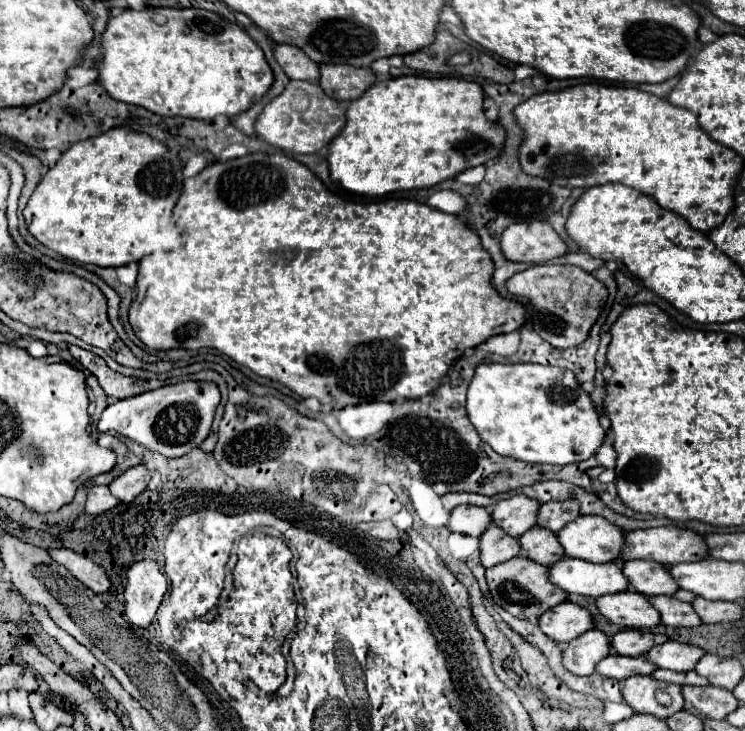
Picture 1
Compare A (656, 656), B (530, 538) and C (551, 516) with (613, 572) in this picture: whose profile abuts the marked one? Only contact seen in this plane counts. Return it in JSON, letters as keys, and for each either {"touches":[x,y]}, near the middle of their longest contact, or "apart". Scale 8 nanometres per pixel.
{"A":"apart","B":{"touches":[557,561]},"C":"apart"}

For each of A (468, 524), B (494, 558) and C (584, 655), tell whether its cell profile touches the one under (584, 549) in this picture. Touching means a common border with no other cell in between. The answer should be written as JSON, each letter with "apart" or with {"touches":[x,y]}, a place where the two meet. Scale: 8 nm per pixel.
{"A":"apart","B":"apart","C":"apart"}

